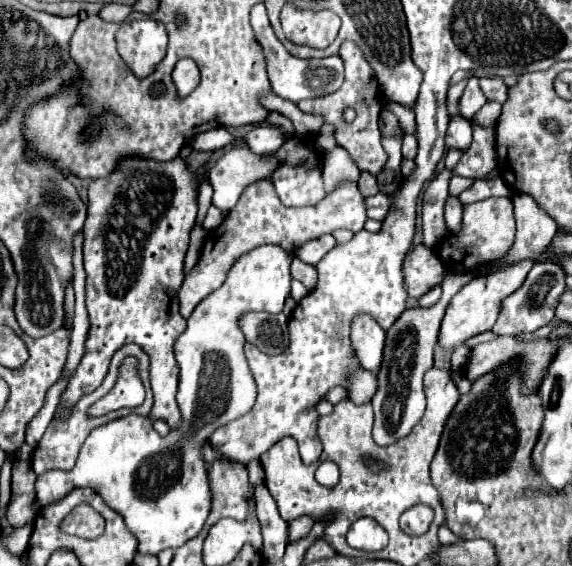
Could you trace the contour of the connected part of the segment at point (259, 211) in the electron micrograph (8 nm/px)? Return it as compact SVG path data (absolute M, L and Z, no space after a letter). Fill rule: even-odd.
M271 174L245 186L237 206L233 206L229 210L229 214L225 216L225 220L213 232L209 232L209 238L205 238L199 262L185 276L185 282L179 290L181 316L187 318L205 296L209 296L213 290L217 290L223 284L233 262L241 254L249 252L251 248L257 248L263 244L281 244L281 248L285 248L287 252L293 254L305 242L315 240L317 236L323 236L327 232L333 232L339 228L359 232L363 228L365 220L367 220L367 214L365 214L363 196L357 188L357 182L353 182L353 180L339 182L337 188L331 194L327 194L321 202L317 202L315 206L305 206L305 208L283 206L277 192L275 192L275 184L273 184Z

